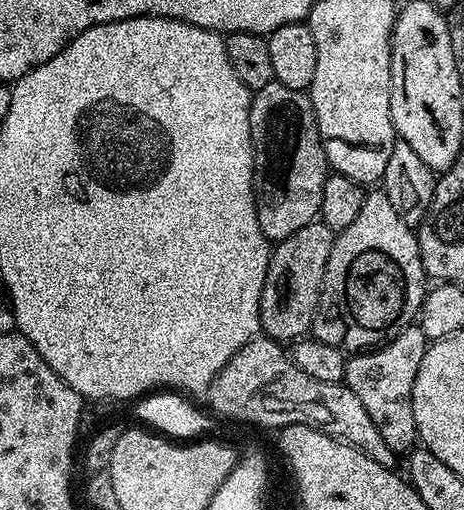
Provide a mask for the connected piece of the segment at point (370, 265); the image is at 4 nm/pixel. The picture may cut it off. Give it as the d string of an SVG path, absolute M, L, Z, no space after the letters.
M374 190L367 194L364 205L360 205L356 221L352 221L348 229L335 234L314 314L313 338L324 345L340 347L346 353L361 353L401 336L402 330L415 322L428 290L428 276L420 257L415 228L405 223L400 213L396 213L385 191Z

